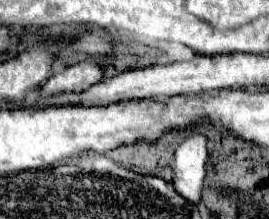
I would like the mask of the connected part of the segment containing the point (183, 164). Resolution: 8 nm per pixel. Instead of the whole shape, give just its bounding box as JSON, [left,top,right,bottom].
[173,132,207,202]

